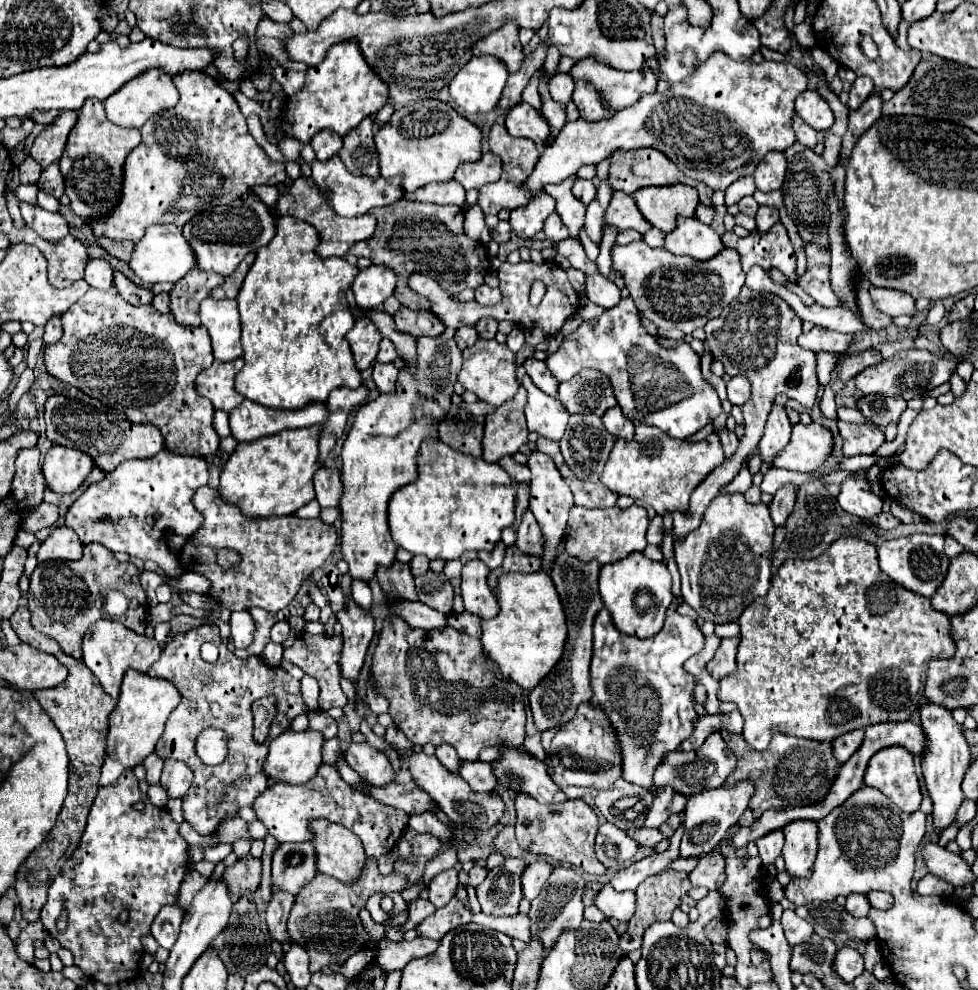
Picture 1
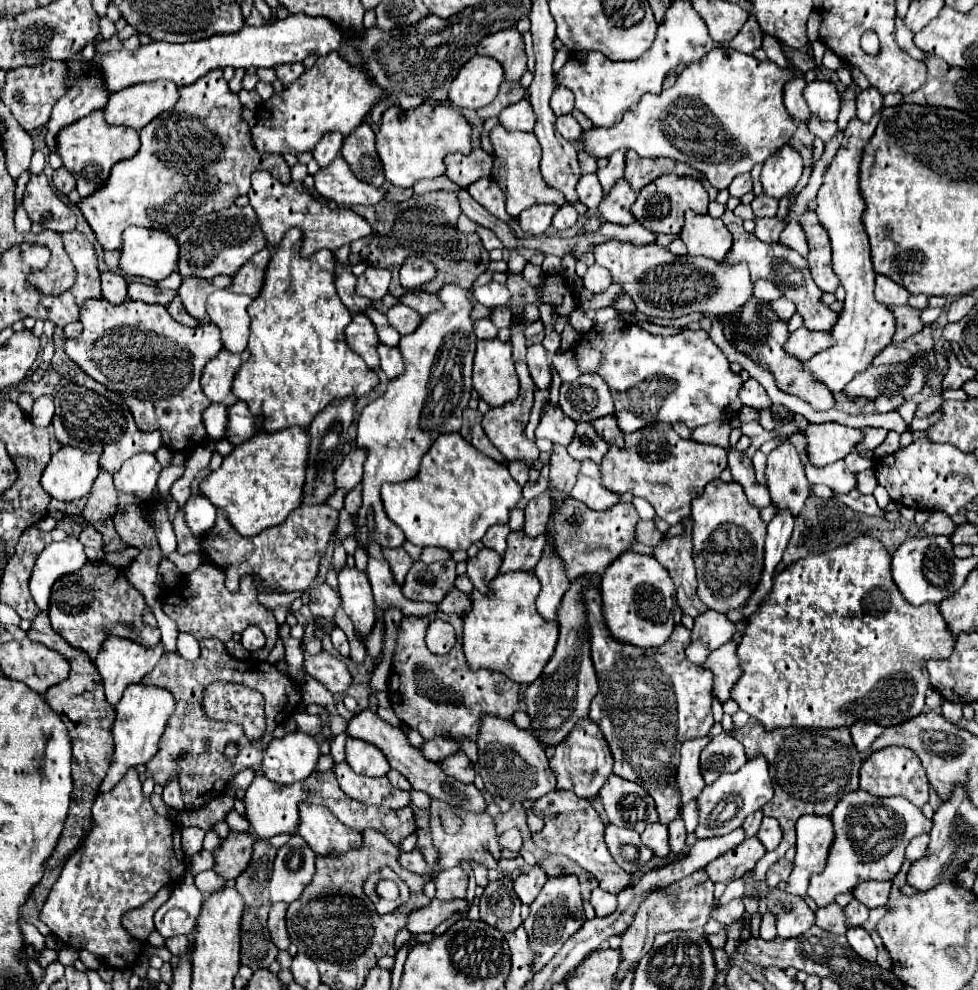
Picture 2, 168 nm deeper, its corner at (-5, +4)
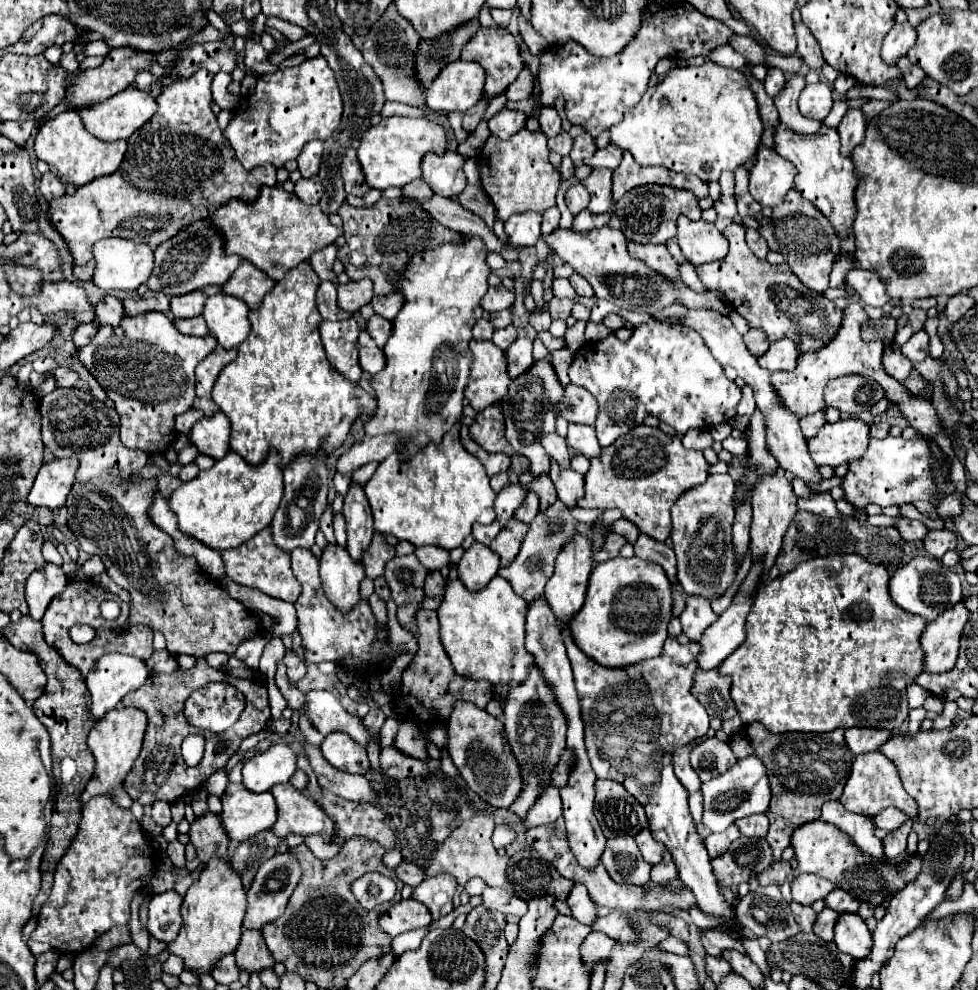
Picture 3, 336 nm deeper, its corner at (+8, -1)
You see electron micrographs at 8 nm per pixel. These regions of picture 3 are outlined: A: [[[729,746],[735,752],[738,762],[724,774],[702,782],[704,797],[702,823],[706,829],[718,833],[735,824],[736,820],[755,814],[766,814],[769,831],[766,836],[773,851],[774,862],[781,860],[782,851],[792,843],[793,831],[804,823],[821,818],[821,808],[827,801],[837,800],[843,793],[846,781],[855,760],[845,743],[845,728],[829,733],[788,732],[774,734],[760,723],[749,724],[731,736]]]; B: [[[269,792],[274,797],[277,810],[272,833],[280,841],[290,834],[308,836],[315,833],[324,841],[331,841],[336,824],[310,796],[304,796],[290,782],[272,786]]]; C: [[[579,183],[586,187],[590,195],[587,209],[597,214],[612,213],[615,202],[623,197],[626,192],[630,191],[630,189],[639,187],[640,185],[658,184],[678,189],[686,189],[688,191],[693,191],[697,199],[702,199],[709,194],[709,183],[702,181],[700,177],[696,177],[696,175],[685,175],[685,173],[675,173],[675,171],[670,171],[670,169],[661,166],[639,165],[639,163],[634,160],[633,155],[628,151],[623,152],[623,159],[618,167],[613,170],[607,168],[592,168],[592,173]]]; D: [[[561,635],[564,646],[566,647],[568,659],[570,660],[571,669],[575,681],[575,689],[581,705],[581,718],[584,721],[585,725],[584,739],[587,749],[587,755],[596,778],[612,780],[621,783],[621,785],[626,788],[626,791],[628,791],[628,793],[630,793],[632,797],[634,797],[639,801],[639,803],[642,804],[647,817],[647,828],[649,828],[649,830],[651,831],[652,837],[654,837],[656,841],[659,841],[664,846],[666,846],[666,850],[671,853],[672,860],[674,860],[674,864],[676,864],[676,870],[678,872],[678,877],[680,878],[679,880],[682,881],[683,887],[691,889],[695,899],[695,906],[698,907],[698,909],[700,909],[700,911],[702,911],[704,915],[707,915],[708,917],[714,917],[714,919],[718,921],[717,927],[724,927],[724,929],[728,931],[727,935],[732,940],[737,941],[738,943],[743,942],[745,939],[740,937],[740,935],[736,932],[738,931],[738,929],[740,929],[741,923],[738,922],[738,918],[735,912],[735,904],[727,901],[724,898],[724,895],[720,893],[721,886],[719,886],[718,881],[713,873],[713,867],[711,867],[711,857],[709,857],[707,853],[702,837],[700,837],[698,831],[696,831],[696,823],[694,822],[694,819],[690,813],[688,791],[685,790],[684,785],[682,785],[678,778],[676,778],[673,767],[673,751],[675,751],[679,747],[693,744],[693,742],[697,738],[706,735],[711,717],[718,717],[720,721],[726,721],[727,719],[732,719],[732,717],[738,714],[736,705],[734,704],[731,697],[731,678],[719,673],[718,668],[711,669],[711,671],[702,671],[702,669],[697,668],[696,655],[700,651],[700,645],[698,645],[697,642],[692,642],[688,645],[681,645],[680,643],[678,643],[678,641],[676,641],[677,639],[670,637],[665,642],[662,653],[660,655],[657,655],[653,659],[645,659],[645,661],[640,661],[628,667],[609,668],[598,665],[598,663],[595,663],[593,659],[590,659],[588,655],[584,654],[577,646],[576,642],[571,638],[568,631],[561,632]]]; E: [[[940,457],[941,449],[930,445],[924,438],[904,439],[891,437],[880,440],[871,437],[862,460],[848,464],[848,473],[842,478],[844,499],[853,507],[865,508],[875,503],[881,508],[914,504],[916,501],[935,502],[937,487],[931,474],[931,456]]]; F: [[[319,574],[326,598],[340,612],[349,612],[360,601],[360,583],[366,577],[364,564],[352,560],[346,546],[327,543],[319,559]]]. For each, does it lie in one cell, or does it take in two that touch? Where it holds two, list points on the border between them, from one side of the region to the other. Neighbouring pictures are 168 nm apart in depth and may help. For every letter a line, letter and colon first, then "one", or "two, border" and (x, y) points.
A: two, border (738, 758), (754, 754), (767, 770), (771, 796), (766, 813)
B: one
C: two, border (613, 170), (610, 193), (615, 201)
D: two, border (697, 668), (693, 674), (690, 692), (710, 717)
E: one
F: one

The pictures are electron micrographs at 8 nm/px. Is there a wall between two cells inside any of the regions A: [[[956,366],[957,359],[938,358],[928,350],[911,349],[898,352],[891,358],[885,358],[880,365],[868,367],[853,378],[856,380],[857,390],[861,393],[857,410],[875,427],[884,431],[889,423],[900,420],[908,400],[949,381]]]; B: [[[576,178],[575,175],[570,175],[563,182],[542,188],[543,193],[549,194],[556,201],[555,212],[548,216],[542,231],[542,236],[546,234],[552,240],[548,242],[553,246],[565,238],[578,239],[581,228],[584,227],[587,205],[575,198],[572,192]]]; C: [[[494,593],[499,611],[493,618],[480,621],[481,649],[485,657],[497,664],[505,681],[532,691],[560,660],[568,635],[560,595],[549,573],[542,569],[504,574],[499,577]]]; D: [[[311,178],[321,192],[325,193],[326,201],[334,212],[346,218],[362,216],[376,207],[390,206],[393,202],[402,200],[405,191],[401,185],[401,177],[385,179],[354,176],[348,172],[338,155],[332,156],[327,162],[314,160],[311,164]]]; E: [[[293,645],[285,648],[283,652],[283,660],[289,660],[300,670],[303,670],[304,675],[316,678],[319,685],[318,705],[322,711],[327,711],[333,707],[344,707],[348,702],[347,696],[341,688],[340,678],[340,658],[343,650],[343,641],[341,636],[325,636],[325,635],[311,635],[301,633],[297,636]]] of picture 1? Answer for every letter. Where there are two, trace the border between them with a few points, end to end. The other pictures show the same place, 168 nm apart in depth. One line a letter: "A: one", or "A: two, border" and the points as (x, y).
A: two, border (861, 395), (875, 393), (883, 396), (900, 396), (906, 401)
B: two, border (555, 212), (567, 228), (569, 236)
C: one
D: one
E: one

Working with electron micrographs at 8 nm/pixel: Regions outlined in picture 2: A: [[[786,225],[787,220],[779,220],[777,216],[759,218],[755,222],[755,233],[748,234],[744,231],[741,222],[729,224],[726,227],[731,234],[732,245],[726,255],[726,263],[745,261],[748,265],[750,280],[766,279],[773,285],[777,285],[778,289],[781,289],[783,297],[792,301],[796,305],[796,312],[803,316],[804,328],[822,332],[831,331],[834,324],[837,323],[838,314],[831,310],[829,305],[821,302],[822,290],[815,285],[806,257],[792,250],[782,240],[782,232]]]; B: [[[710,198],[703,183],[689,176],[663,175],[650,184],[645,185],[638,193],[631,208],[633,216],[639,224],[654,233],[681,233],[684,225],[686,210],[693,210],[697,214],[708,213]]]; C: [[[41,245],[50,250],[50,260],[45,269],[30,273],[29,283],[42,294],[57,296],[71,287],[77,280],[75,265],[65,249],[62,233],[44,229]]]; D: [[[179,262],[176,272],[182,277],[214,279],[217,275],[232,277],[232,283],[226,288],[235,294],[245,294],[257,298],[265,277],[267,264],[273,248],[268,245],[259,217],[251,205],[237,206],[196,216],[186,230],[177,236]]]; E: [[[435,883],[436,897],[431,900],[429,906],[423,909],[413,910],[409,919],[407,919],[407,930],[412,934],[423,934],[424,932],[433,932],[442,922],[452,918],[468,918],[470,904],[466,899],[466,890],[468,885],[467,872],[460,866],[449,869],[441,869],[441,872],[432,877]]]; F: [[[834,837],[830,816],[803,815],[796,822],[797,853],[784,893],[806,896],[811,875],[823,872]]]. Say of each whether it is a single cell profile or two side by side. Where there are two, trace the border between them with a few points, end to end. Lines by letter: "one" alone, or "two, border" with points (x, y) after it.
A: two, border (754, 235), (763, 241), (781, 240)
B: one
C: one
D: two, border (267, 246), (257, 251), (231, 276)
E: two, border (435, 897), (441, 900), (465, 899)
F: one

